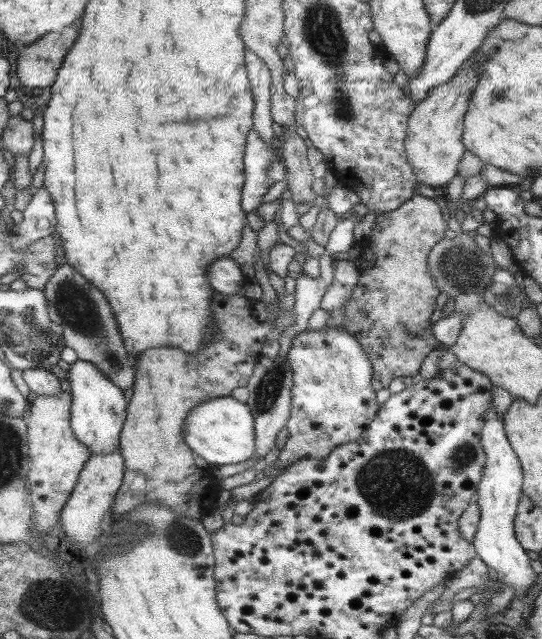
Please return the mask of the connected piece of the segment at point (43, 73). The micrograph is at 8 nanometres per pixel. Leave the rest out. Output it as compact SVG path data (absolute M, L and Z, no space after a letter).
M70 27L62 32L46 34L34 44L22 48L17 59L20 85L29 89L54 85L76 39L78 39L78 29Z

